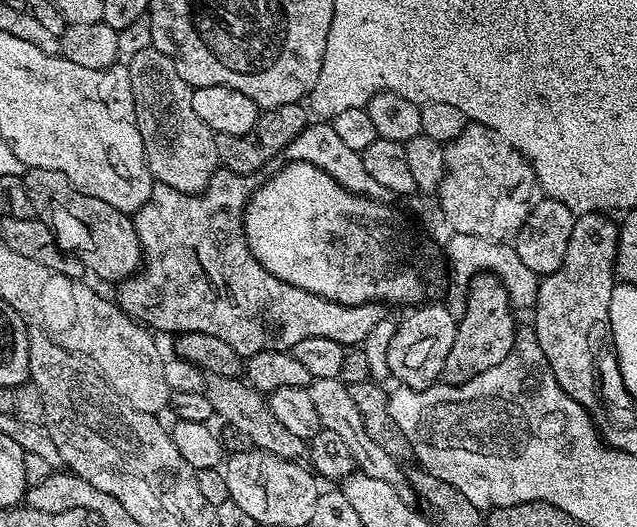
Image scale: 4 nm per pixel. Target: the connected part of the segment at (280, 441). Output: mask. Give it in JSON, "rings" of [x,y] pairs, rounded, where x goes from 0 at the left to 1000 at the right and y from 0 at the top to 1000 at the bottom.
{"rings":[[[330,712],[325,715],[322,744],[328,765],[334,765],[338,791],[347,795],[350,806],[364,806],[372,810],[372,818],[391,825],[399,850],[413,852],[449,875],[462,875],[480,861],[484,839],[477,831],[460,825],[460,818],[447,818],[447,810],[441,810],[441,803],[429,795],[429,780],[421,772],[414,748],[396,738],[386,721],[353,712]]]}

